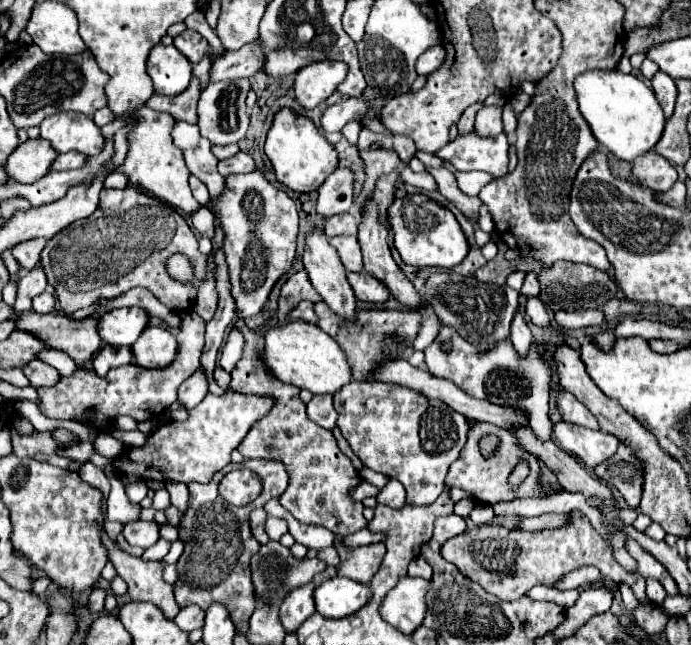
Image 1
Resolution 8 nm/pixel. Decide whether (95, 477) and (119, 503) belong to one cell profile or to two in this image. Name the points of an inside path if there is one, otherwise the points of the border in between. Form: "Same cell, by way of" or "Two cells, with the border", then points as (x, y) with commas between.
Two cells, with the border (107, 516), (109, 493), (111, 490), (108, 474)

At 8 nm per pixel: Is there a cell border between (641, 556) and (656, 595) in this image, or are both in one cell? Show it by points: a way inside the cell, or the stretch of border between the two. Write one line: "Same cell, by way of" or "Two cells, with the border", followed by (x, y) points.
Two cells, with the border (646, 579), (647, 577), (656, 578), (664, 587), (664, 590), (666, 590), (667, 595)

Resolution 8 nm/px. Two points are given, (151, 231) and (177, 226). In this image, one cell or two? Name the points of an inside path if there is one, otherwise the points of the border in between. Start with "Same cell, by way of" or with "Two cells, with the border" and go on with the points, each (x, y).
Same cell, by way of (164, 229)

